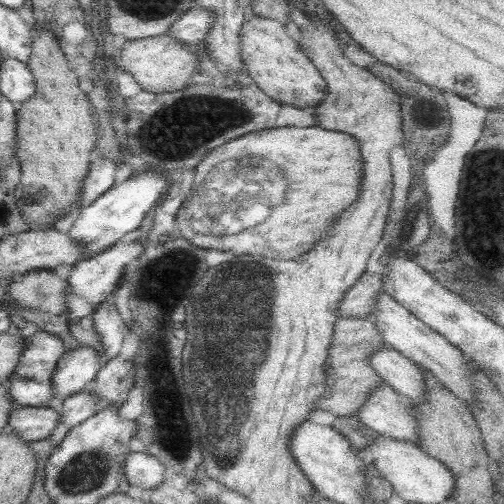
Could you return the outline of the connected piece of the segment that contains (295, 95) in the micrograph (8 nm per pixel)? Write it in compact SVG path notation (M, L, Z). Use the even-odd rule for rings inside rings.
M253 16L241 23L238 42L244 70L249 72L259 90L263 90L271 100L295 108L305 108L305 106L315 106L315 102L319 102L325 96L324 80L321 80L313 64L301 52L301 48L285 34L283 24Z

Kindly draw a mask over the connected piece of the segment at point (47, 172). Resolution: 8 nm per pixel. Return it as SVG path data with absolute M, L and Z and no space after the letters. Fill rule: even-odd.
M31 27L30 31L30 53L25 63L33 75L35 92L21 104L16 114L14 136L17 139L14 155L19 161L20 181L13 188L12 195L16 198L19 213L30 228L52 228L55 220L66 216L71 209L77 210L76 198L88 169L96 140L96 128L91 124L90 104L79 88L76 74L69 68L63 51L59 48L58 38L45 29Z

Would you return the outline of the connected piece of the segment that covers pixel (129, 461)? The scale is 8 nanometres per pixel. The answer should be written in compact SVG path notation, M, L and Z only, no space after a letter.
M137 449L137 452L127 453L122 466L122 478L129 486L147 490L160 483L163 471L163 465L154 456Z

